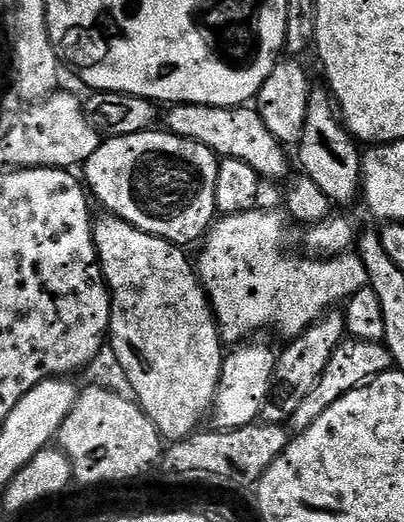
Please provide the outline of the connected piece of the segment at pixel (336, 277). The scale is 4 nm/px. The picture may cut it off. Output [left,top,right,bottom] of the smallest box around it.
[196,210,370,342]

